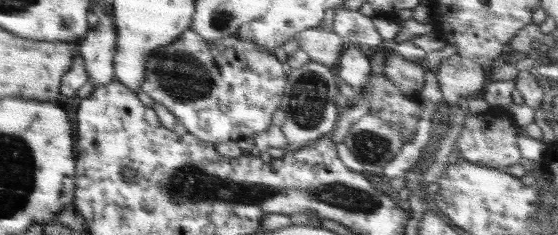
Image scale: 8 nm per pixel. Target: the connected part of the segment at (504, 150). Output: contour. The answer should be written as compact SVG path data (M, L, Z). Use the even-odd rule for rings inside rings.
M492 107L481 115L465 116L465 125L460 131L455 144L458 155L467 162L504 170L515 164L520 164L521 155L517 144L517 133L514 120L508 108Z

